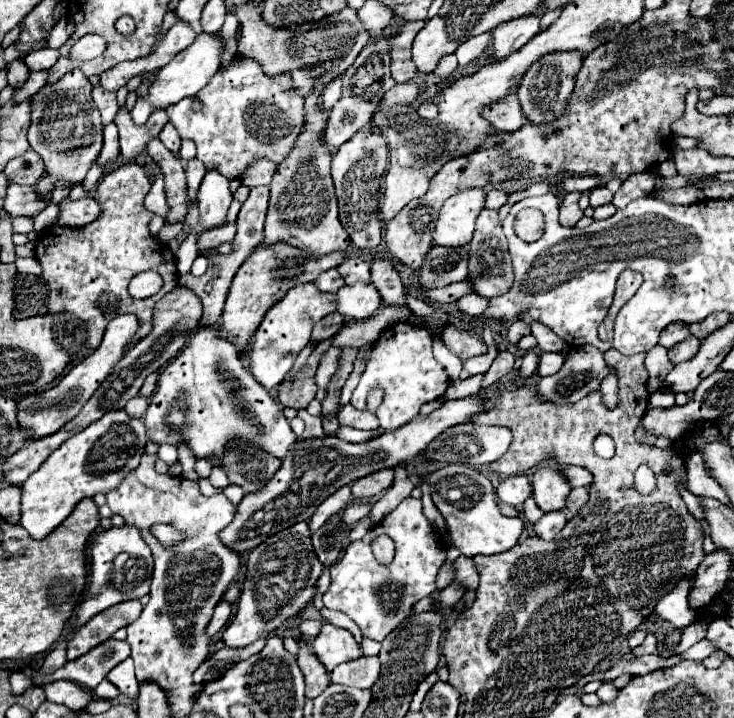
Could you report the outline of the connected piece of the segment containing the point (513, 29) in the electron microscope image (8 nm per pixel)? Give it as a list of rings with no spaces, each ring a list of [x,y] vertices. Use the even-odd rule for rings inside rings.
[[[525,15],[501,23],[497,29],[493,29],[491,59],[499,61],[509,57],[513,51],[519,51],[531,37],[537,35],[537,31],[539,31],[537,15]]]

